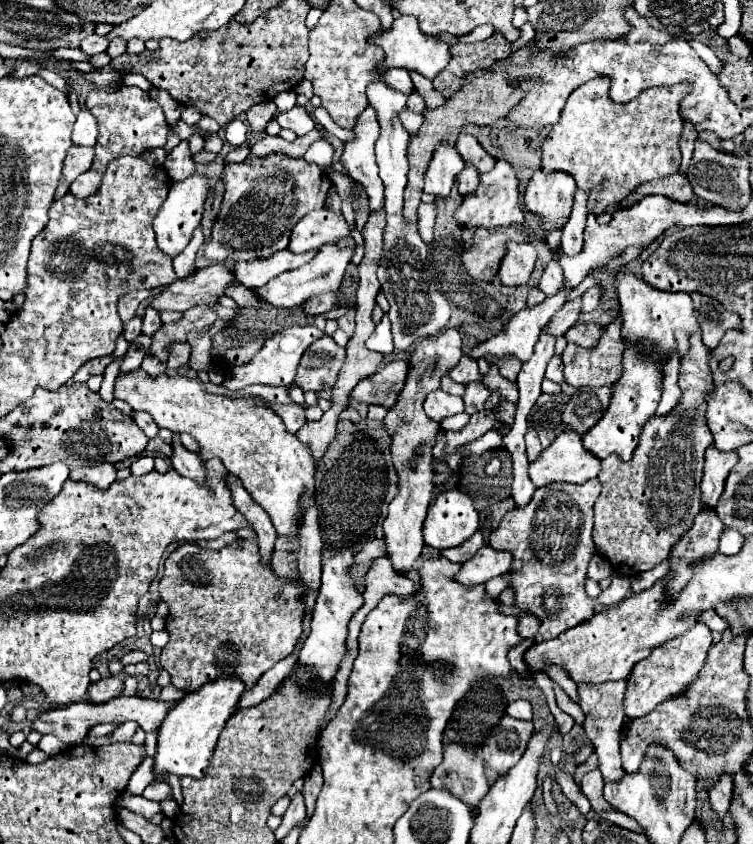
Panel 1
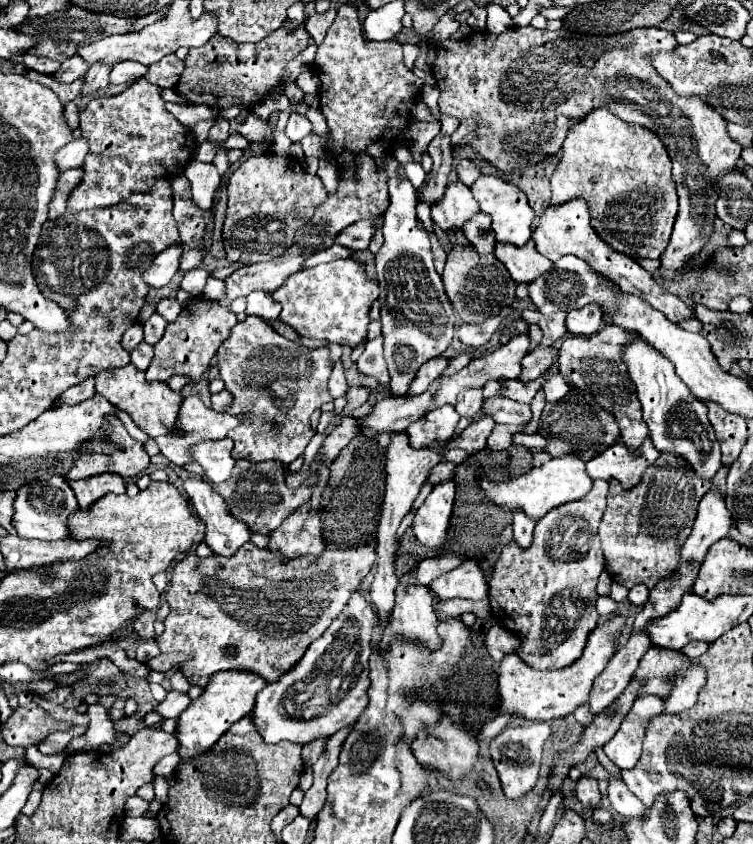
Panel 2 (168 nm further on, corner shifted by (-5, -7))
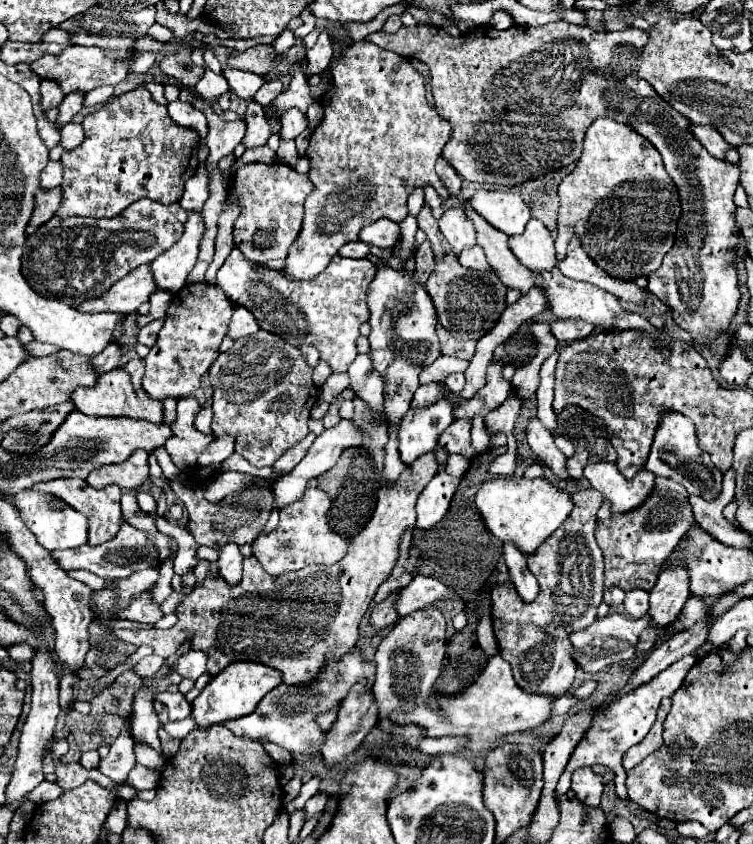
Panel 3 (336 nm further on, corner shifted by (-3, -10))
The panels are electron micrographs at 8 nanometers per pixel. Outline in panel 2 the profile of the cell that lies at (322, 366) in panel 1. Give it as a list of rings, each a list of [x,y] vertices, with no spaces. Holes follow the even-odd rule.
[[[247,317],[231,329],[231,337],[219,347],[217,365],[225,389],[233,395],[233,403],[225,413],[247,415],[243,425],[227,433],[235,441],[233,459],[249,459],[253,463],[281,461],[289,465],[301,457],[315,435],[309,425],[309,415],[323,403],[333,401],[327,391],[331,375],[329,349],[289,343],[267,321]],[[265,423],[279,423],[279,427],[265,427]]]

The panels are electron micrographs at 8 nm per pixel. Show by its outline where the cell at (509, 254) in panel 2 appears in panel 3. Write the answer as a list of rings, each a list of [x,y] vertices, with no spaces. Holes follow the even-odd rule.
[[[531,220],[521,236],[511,236],[509,248],[523,266],[535,272],[551,270],[557,262],[553,238],[539,220]]]

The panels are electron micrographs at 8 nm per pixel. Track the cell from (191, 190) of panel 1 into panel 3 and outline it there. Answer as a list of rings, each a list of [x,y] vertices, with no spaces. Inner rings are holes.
[[[143,264],[133,270],[127,278],[121,278],[107,294],[101,298],[85,300],[81,304],[81,312],[117,312],[131,314],[141,304],[149,302],[149,296],[157,290],[151,264]]]

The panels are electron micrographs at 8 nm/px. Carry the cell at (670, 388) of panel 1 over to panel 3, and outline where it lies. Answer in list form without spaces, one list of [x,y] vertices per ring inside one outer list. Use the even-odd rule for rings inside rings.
[[[667,410],[661,414],[661,422],[655,430],[645,468],[651,470],[655,476],[665,476],[683,484],[689,494],[703,496],[705,500],[717,498],[717,494],[721,492],[721,472],[713,466],[711,456],[701,450],[697,440],[697,426],[693,426],[693,422],[685,414],[679,414],[675,410]]]

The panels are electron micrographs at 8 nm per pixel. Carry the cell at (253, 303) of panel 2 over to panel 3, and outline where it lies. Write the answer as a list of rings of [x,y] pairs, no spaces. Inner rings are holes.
[[[235,306],[231,324],[229,324],[229,336],[231,338],[243,338],[249,334],[255,334],[259,330],[255,316],[251,314],[251,310],[247,310],[245,306]]]

